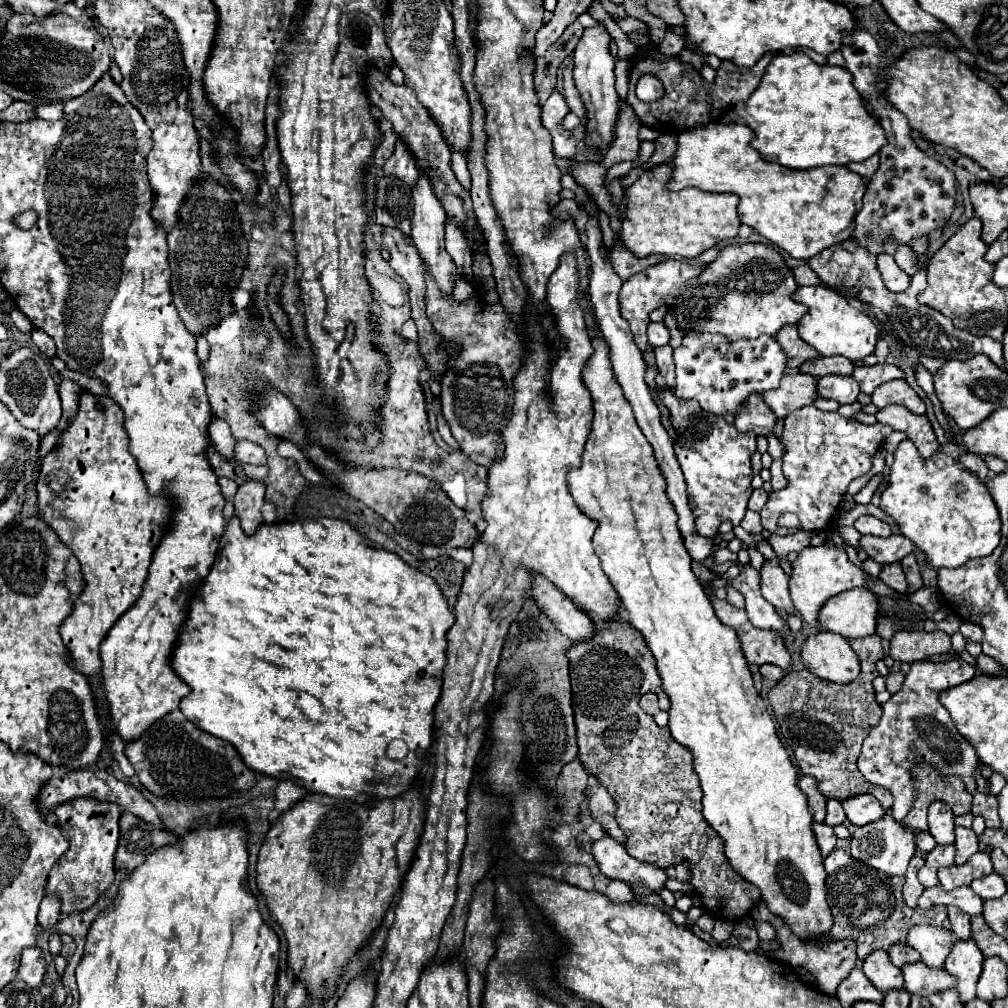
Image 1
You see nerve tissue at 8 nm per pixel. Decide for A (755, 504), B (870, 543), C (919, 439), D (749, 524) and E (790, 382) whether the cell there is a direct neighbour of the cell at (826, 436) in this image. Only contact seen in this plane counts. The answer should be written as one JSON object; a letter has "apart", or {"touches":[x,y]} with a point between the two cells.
{"A":{"touches":[764,503]},"B":"apart","C":{"touches":[886,424]},"D":{"touches":[760,520]},"E":{"touches":[796,409]}}

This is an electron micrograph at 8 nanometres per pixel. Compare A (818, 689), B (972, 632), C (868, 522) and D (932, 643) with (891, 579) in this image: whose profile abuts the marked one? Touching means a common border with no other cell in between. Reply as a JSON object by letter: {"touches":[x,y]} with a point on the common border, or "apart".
{"A":"apart","B":"apart","C":"apart","D":"apart"}

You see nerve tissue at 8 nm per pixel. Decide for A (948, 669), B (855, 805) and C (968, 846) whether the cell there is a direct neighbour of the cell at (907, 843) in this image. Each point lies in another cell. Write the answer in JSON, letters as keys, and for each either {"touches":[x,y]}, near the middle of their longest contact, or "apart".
{"A":{"touches":[894,819]},"B":{"touches":[872,821]},"C":"apart"}

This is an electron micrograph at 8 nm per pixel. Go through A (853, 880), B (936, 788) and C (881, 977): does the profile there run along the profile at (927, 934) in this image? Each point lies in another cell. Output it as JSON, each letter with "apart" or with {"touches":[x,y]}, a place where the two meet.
{"A":{"touches":[907,932]},"B":"apart","C":"apart"}

